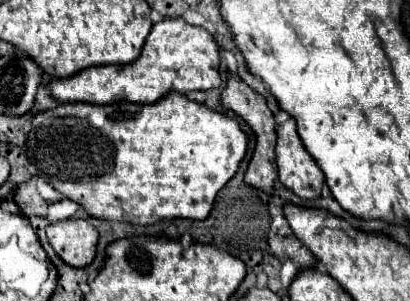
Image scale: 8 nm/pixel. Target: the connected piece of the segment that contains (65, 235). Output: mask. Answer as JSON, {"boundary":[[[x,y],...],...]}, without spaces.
{"boundary":[[[66,219],[46,227],[54,251],[72,267],[86,267],[96,257],[98,229],[84,219]]]}

